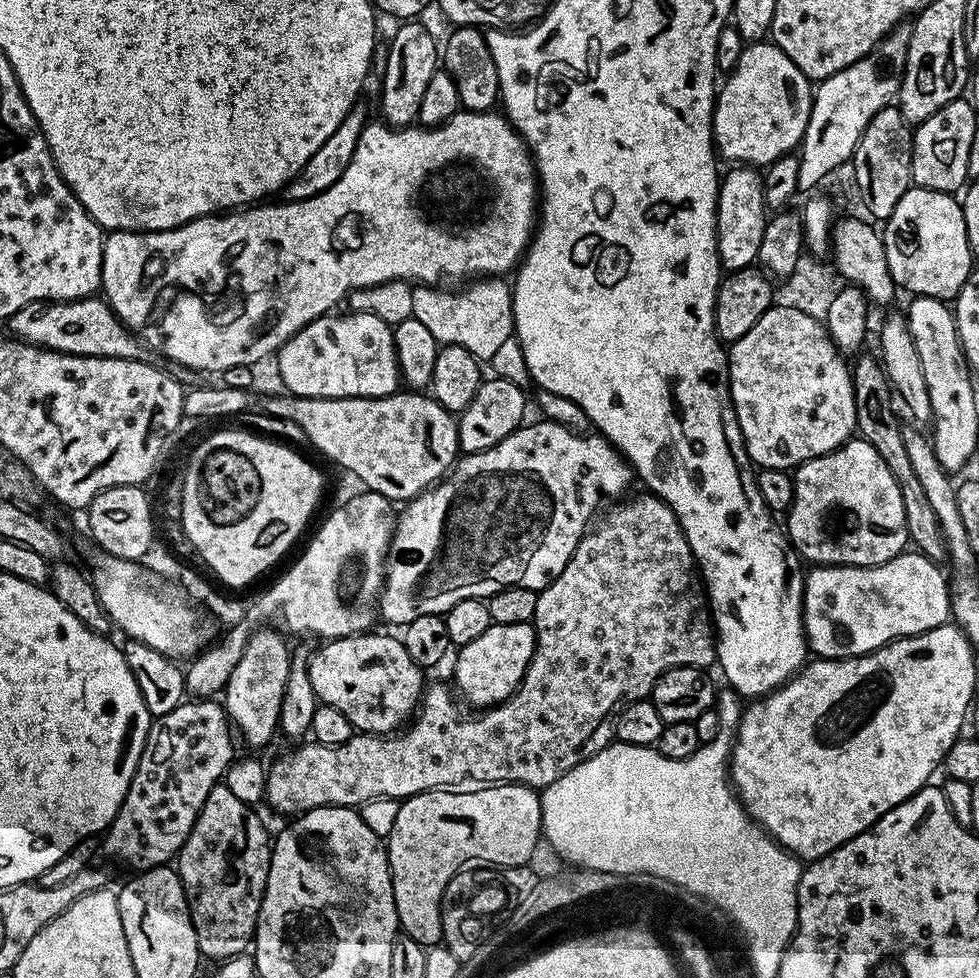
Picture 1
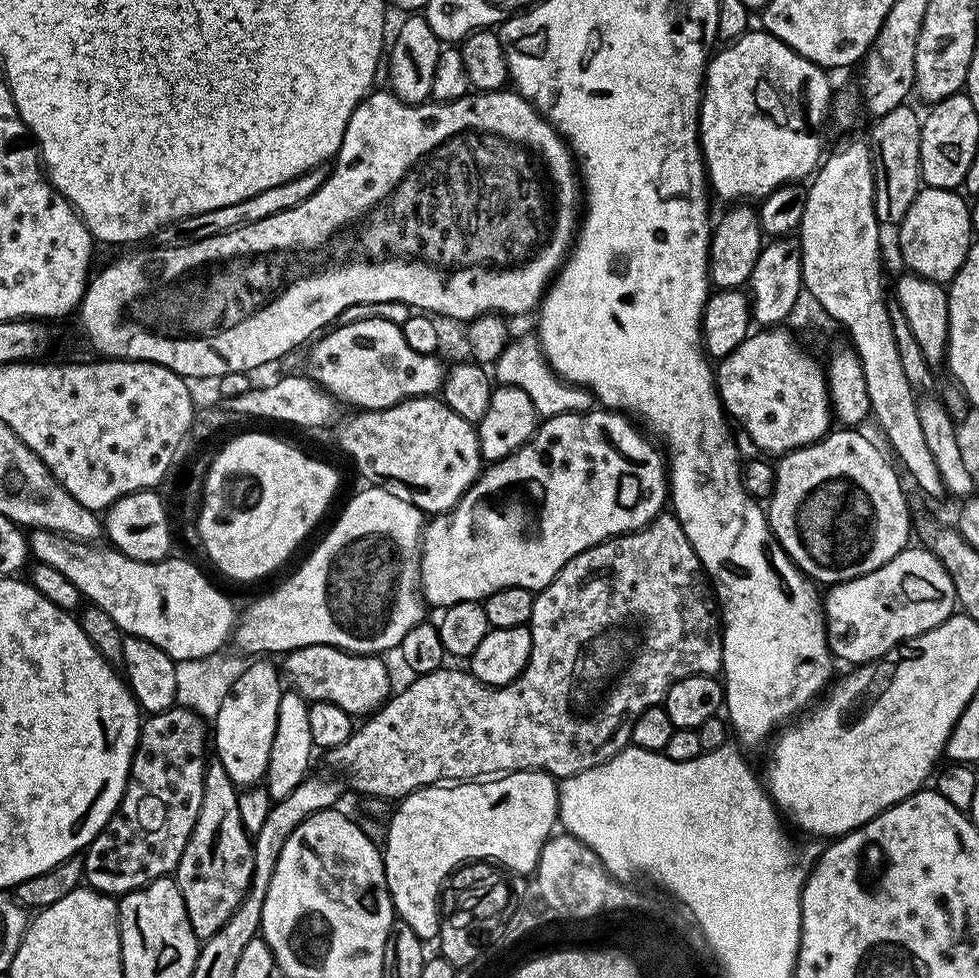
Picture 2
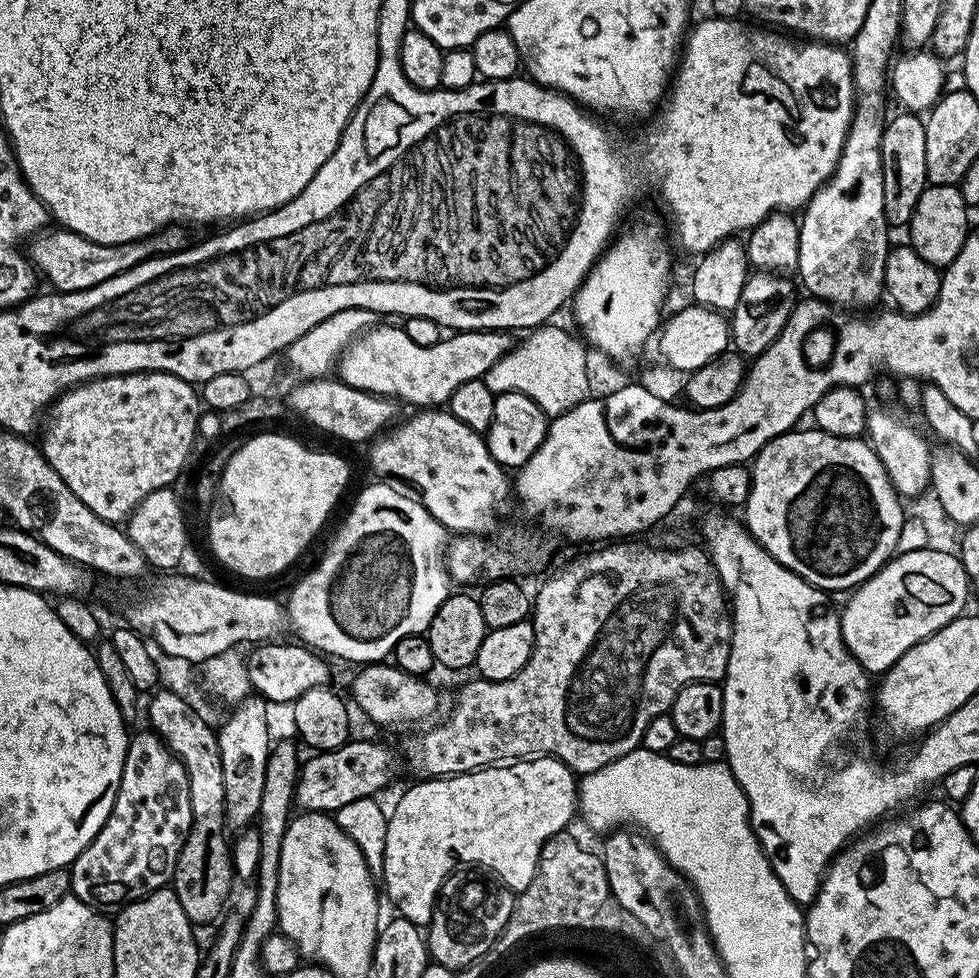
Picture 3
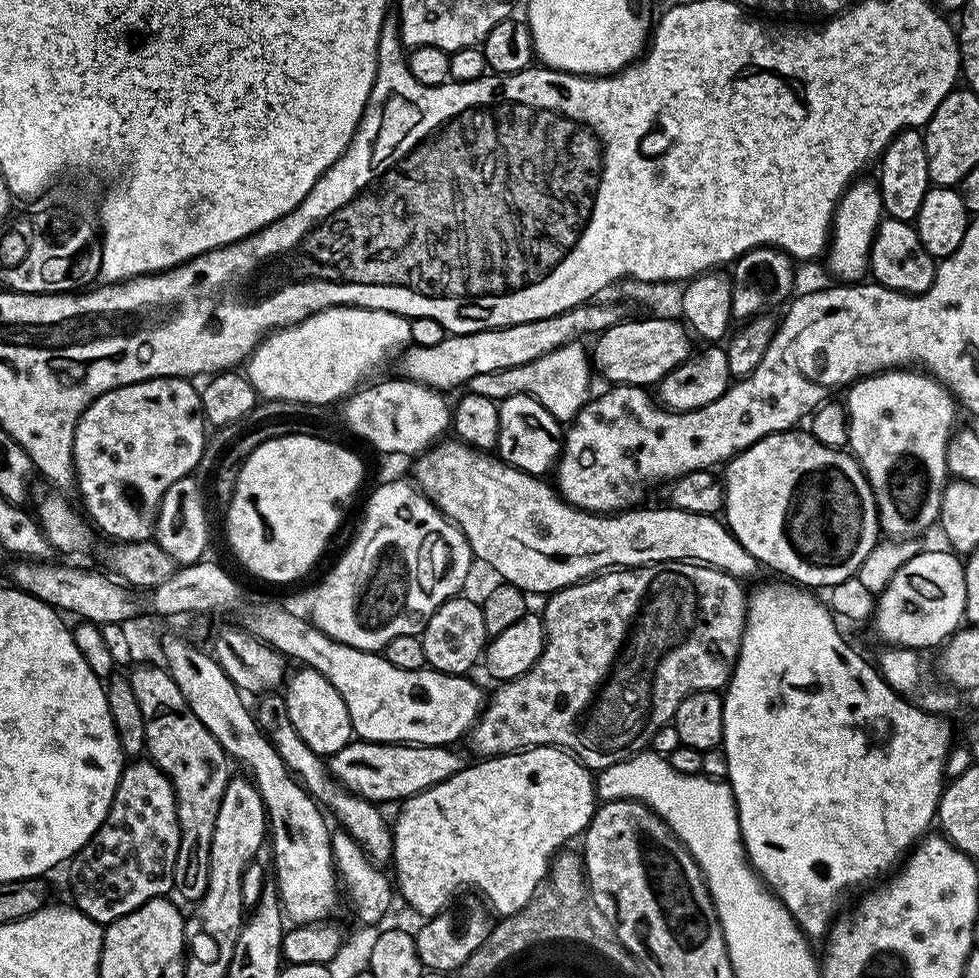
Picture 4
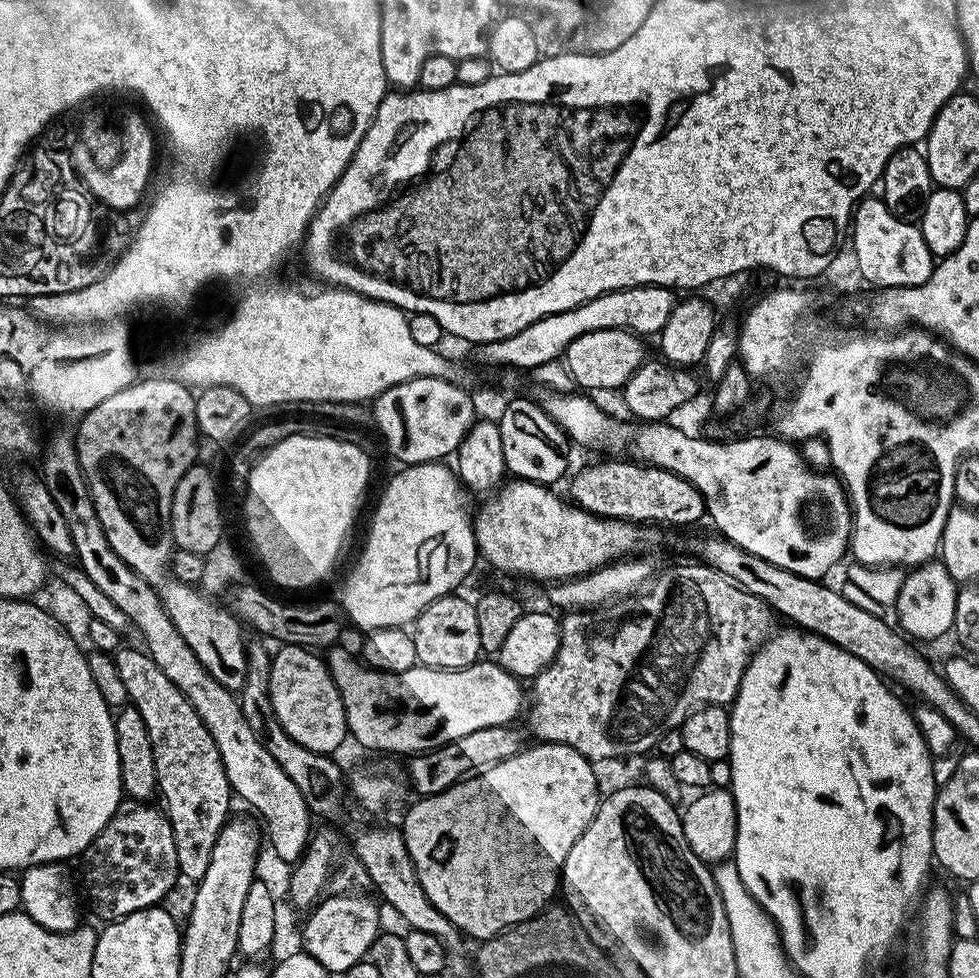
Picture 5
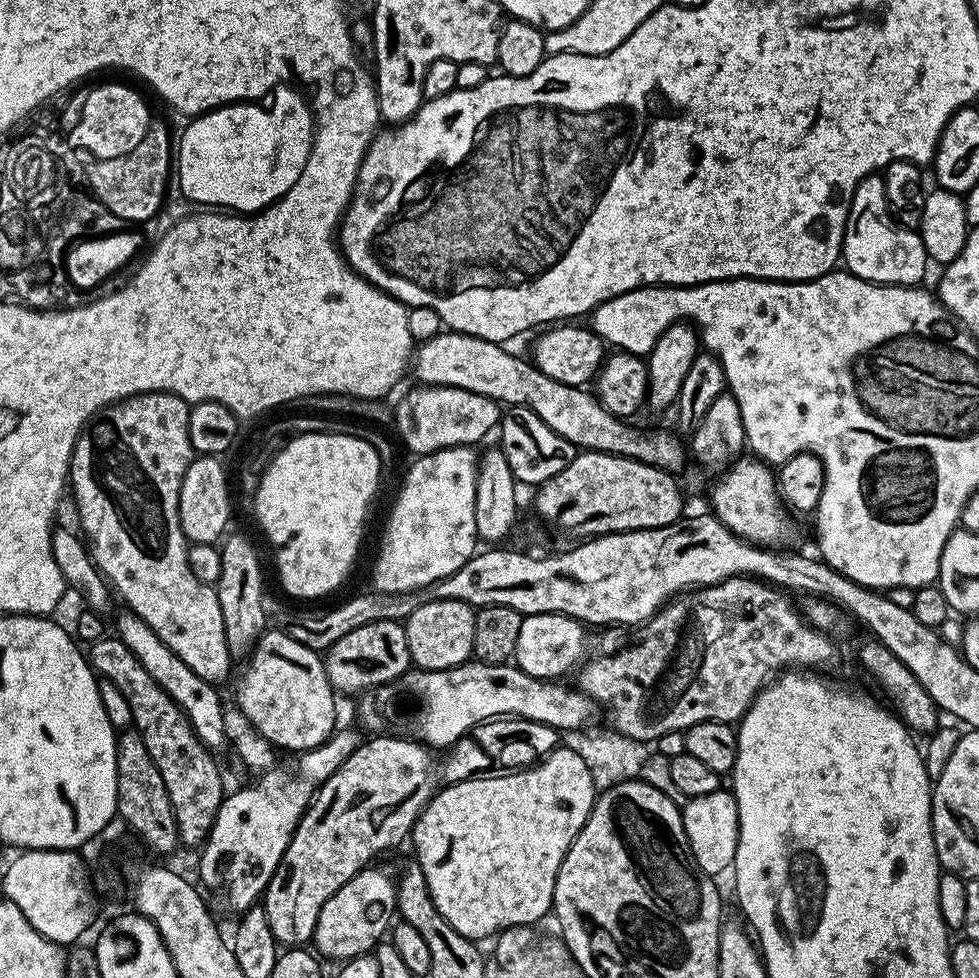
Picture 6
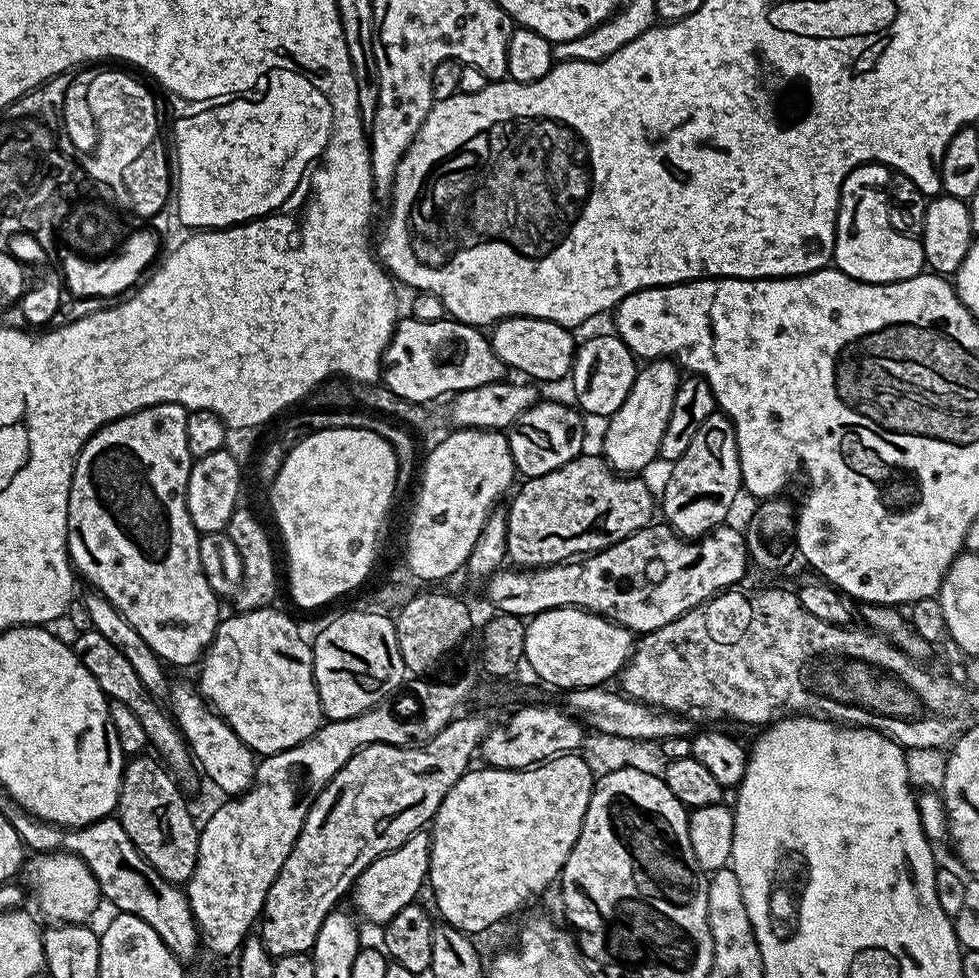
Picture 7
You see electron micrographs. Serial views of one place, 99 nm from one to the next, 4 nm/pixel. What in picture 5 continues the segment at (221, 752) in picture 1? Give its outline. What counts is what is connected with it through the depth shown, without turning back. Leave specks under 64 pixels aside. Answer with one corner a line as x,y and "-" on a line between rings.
131,798
121,799
116,813
106,826
90,842
79,861
80,872
84,875
84,888
92,908
101,916
101,921
121,920
143,908
154,908
172,887
181,879
178,866
178,850
174,850
174,834
167,815
155,803

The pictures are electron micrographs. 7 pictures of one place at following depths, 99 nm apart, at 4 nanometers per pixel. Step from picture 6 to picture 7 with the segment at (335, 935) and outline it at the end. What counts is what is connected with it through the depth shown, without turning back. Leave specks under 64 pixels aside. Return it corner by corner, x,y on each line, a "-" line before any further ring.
421,830
414,833
398,850
370,862
370,866
366,866
350,892
351,899
356,899
355,911
360,911
370,923
383,926
390,922
390,918
394,918
394,914
398,914
398,910
413,903
419,897
416,895
419,894
420,887
425,887
428,879
428,855
431,845
429,833

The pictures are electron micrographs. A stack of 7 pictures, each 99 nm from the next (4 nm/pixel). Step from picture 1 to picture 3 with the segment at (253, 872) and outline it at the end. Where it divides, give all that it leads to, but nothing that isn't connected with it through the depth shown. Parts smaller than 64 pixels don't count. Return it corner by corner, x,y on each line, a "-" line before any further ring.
156,690
151,693
150,699
148,720
152,723
149,724
151,731
156,732
182,762
182,766
186,766
186,774
190,778
192,825
176,863
174,891
178,902
182,902
182,910
186,910
186,918
193,925
200,926
210,923
212,919
215,921
225,911
226,901
233,891
230,840
224,837
226,786
222,782
220,738
217,729
211,728
213,725
200,718
195,709
178,694

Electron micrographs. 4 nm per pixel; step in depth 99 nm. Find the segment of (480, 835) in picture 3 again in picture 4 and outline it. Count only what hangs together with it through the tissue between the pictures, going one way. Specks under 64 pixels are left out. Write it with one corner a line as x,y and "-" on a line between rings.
526,748
523,752
508,752
505,756
489,756
475,761
477,764
469,763
458,774
446,778
446,782
438,782
438,786
430,786
430,790
422,790
418,794
408,797
399,805
400,813
394,819
392,837
394,838
394,850
390,861
391,867
396,867
394,874
394,884
404,895
404,900
416,912
421,912
421,917
431,918
439,916
445,908
453,903
452,896
459,897
463,888
477,888
489,905
496,907
497,917
513,916
516,912
521,912
530,902
530,898
538,890
538,886
548,875
548,870
552,866
553,860
565,847
567,840
572,840
581,835
592,821
592,815
596,813
598,807
598,797
594,776
590,769
582,761
576,759
570,752
562,748

